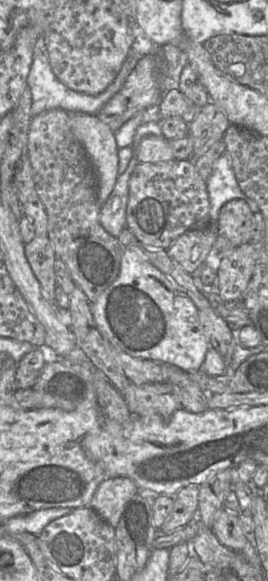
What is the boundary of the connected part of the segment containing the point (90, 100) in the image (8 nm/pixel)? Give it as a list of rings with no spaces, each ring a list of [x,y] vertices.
[[[131,46],[128,56],[125,59],[115,80],[102,93],[96,96],[92,96],[76,92],[61,83],[52,71],[45,49],[43,49],[43,47],[39,47],[34,54],[30,71],[27,77],[27,85],[30,87],[32,93],[32,117],[52,109],[62,109],[68,113],[79,112],[84,114],[97,115],[101,108],[122,88],[126,78],[142,57],[143,56],[141,56],[141,54],[132,51]]]

